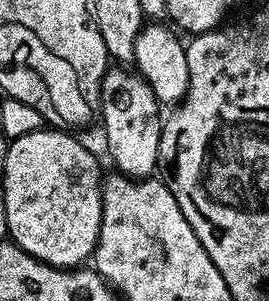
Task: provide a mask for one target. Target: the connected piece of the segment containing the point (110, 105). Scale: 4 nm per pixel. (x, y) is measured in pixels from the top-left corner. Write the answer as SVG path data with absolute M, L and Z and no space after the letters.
M112 67L104 74L100 84L99 116L102 121L104 117L104 137L108 140L108 153L112 156L113 163L116 164L113 166L128 177L148 179L157 172L160 163L161 126L152 125L152 120L156 117L156 109L158 110L158 102L154 91L150 91L150 87L139 73L128 67Z

